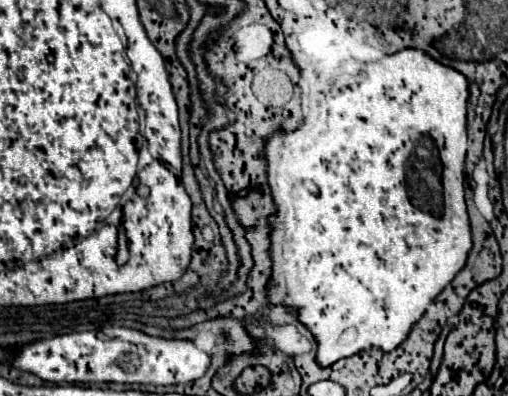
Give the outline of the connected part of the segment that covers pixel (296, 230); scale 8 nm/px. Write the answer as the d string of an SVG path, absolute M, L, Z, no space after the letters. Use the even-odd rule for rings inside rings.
M405 48L395 54L383 56L379 62L369 64L367 70L363 70L363 76L347 78L343 70L337 66L335 72L331 72L329 86L325 92L317 94L319 98L313 98L309 102L307 114L301 122L305 122L305 136L301 140L293 140L273 164L269 164L267 180L271 194L277 196L277 240L283 250L283 274L287 280L287 296L283 300L285 306L295 308L297 320L307 326L317 342L317 354L315 362L321 368L333 366L341 358L355 356L363 350L369 350L371 346L381 348L383 352L391 352L397 346L405 342L409 336L413 324L425 314L425 310L433 304L437 294L453 280L453 276L465 266L467 254L473 246L471 228L469 228L469 216L465 206L465 154L467 154L467 98L469 98L469 82L467 78L433 60L427 52ZM389 62L397 62L397 78L395 70Z

